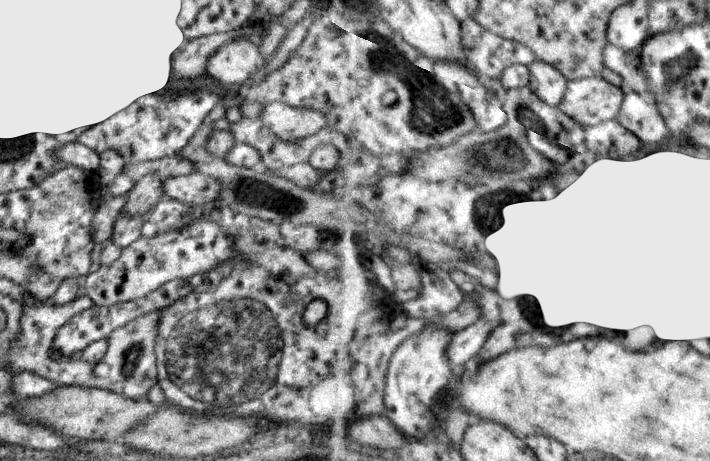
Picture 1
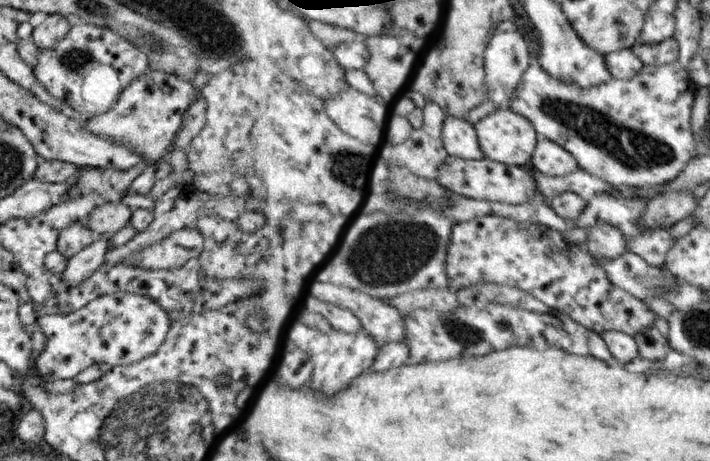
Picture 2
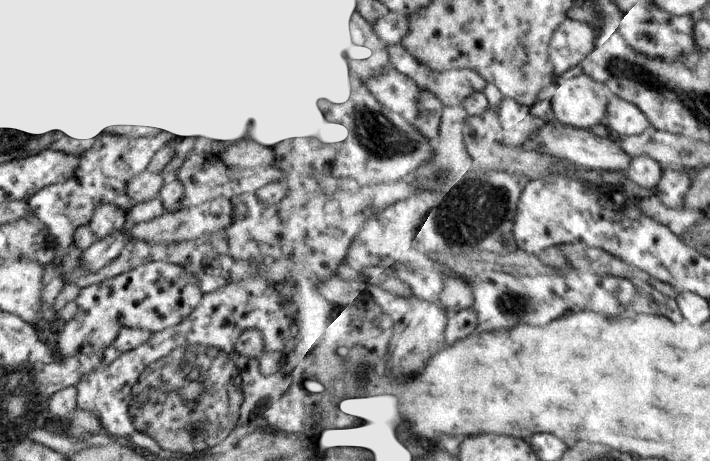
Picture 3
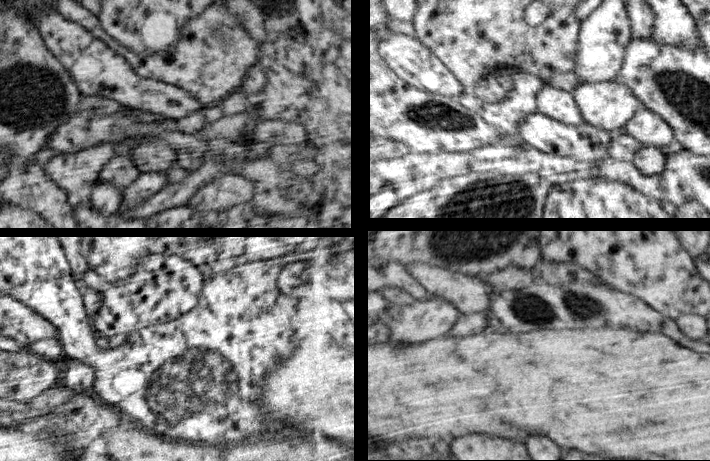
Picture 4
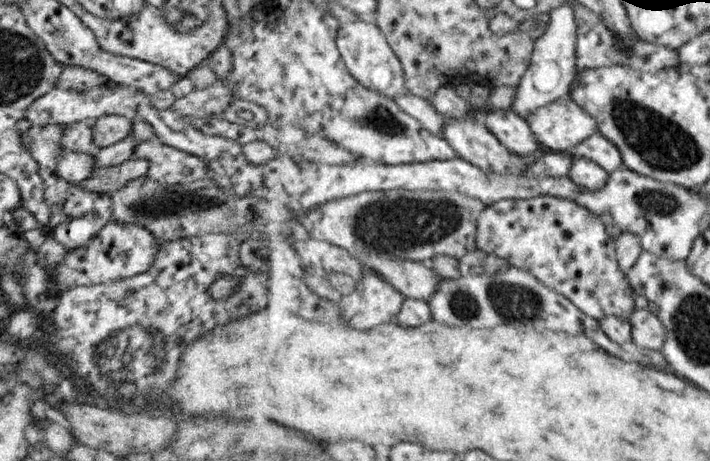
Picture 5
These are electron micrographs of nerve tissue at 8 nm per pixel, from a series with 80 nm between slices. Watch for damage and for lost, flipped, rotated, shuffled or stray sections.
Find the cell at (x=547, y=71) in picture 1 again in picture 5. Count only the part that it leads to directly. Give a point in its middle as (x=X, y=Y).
(x=511, y=128)

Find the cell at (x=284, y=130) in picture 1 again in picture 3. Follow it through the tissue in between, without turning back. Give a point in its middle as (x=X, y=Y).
(x=244, y=156)

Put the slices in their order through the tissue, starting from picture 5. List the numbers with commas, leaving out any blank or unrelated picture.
5, 4, 2, 3, 1

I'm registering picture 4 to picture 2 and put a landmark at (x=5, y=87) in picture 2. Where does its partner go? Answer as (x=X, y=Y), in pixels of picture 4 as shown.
(x=61, y=25)

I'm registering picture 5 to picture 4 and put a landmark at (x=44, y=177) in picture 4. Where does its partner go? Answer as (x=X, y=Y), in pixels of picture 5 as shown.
(x=15, y=149)

